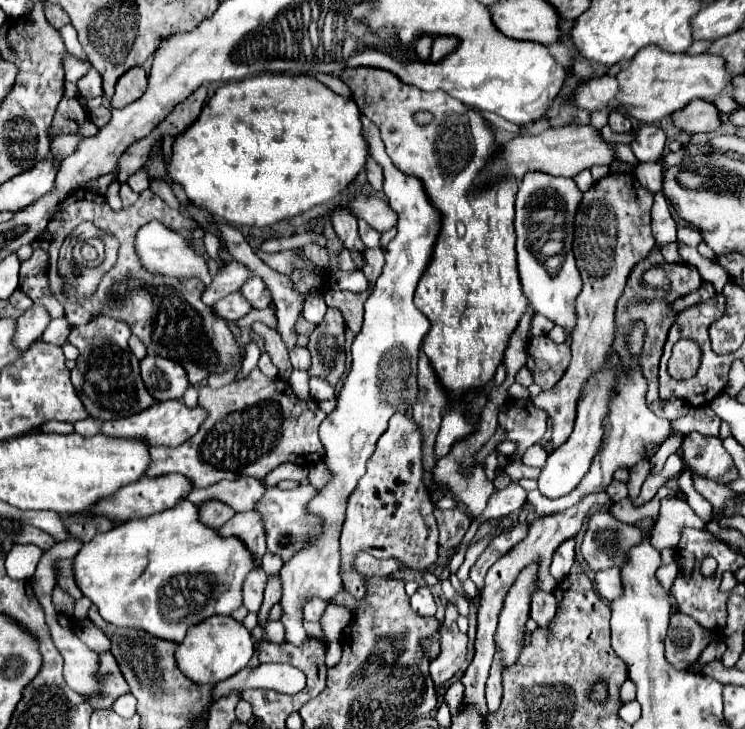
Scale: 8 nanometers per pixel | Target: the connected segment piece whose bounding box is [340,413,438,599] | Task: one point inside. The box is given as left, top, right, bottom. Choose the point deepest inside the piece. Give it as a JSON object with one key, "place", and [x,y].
{"place":[389,514]}

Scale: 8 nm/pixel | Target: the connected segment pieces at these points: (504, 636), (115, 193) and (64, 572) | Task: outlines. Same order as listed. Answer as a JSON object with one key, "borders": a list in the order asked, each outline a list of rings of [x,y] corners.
{"borders":[[[[538,563],[524,567],[504,599],[496,631],[496,645],[504,651],[504,667],[514,663],[524,647],[524,625],[530,617],[532,593],[538,589],[538,567]]],[[[111,183],[105,195],[108,205],[112,209],[114,209],[114,211],[120,211],[120,209],[122,209],[122,203],[120,203],[119,197],[119,190],[120,185],[118,185],[118,183]]],[[[64,559],[64,561],[60,561],[58,563],[58,577],[56,577],[56,583],[64,589],[64,591],[68,591],[74,599],[80,599],[80,589],[78,589],[78,585],[76,585],[76,581],[74,581],[74,571],[72,571],[72,559]]]]}

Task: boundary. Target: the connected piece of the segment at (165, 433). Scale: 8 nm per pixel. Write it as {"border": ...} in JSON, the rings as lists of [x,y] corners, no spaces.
{"border":[[[170,399],[170,401],[164,401],[164,403],[154,403],[152,407],[140,411],[140,413],[136,413],[132,417],[106,421],[106,423],[102,423],[102,433],[110,435],[110,437],[140,437],[140,439],[148,439],[150,445],[164,443],[168,447],[176,447],[178,443],[184,443],[186,439],[196,435],[196,431],[208,419],[206,415],[208,415],[208,411],[204,407],[200,407],[200,405],[190,409],[184,401]]]}

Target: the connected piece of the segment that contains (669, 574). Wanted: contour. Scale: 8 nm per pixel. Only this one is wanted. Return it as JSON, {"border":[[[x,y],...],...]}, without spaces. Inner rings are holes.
{"border":[[[670,563],[670,565],[660,567],[660,569],[656,571],[656,579],[658,579],[658,583],[660,583],[660,585],[664,585],[664,589],[666,589],[668,599],[670,599],[670,603],[672,603],[672,605],[674,605],[674,597],[672,597],[670,587],[672,587],[672,583],[674,583],[676,575],[678,575],[678,565],[676,565],[676,563]]]}

